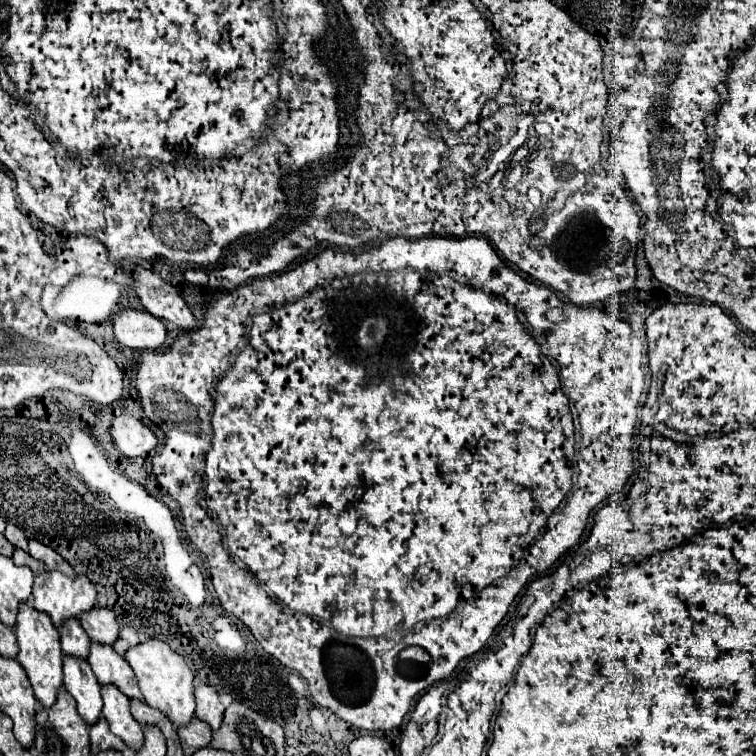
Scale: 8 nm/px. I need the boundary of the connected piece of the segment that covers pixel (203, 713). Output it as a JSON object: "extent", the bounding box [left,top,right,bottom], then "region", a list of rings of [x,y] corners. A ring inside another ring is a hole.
{"extent":[195,683,225,729],"region":[[[201,683],[199,687],[195,687],[195,699],[197,699],[195,717],[207,721],[211,729],[217,729],[221,725],[221,715],[225,711],[225,707],[219,703],[217,691],[211,685]]]}

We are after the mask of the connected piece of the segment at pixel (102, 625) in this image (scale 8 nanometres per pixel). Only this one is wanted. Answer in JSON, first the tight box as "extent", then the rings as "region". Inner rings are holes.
{"extent":[79,605,119,645],"region":[[[95,605],[93,611],[85,611],[79,617],[79,623],[83,625],[83,629],[91,637],[91,641],[97,641],[97,643],[111,645],[111,643],[115,643],[115,639],[119,635],[119,625],[117,625],[115,613],[107,607]]]}

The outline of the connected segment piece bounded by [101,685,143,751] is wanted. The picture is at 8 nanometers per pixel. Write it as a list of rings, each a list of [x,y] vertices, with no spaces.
[[[101,685],[103,699],[103,717],[109,721],[111,731],[121,737],[133,751],[137,751],[143,743],[141,723],[133,719],[129,713],[129,699],[117,691],[115,685]]]

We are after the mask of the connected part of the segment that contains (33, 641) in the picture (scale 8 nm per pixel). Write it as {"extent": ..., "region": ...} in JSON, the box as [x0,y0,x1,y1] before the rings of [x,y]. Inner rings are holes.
{"extent":[15,603,63,707],"region":[[[21,603],[17,611],[17,621],[15,621],[15,635],[17,635],[17,645],[19,645],[17,661],[21,663],[21,667],[25,669],[33,685],[35,699],[43,707],[51,707],[57,697],[57,689],[63,685],[63,673],[61,673],[63,651],[59,647],[59,631],[49,619],[49,615],[45,615],[43,611],[37,611],[29,603]]]}

